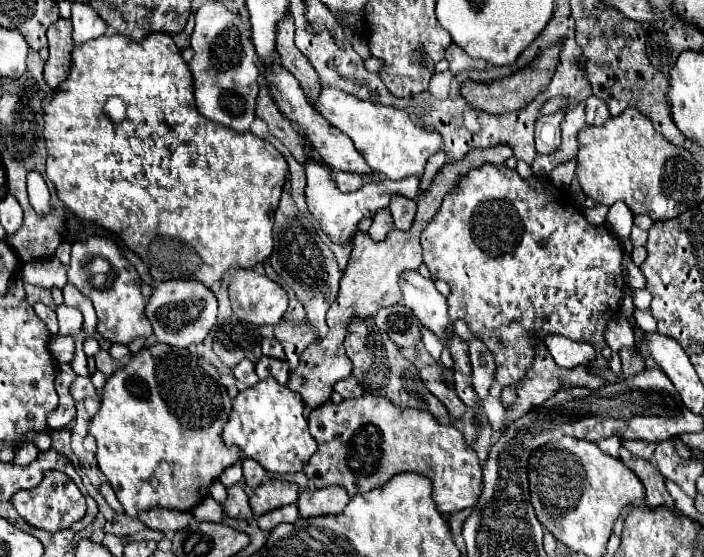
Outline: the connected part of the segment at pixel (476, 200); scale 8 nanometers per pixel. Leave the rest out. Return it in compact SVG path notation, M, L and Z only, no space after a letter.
M482 164L480 168L472 168L468 174L458 178L458 184L450 190L450 194L444 198L440 210L436 212L436 218L432 218L426 224L426 228L420 234L420 246L422 246L422 254L424 254L424 264L428 266L432 278L444 280L450 286L448 312L450 312L452 322L458 318L466 320L470 330L484 340L484 344L488 346L488 350L496 358L496 364L498 364L496 380L502 386L510 386L510 384L518 382L520 378L524 378L524 374L528 372L528 368L534 362L536 342L544 342L546 334L560 334L560 336L576 340L576 342L584 340L588 344L594 344L596 346L596 360L592 360L590 366L608 368L608 358L602 356L602 348L606 346L604 330L606 330L610 316L614 312L620 312L620 302L624 298L624 288L626 288L626 282L622 278L622 264L620 264L622 262L622 246L620 246L620 240L606 226L588 224L586 218L582 216L582 212L578 208L574 208L572 202L568 202L568 196L564 192L560 192L560 188L556 188L554 182L550 182L548 178L532 176L532 178L524 180L518 176L516 170L510 170L504 164L502 166Z

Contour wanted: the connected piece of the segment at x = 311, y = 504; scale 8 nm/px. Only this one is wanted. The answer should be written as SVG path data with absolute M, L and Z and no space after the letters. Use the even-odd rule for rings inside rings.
M328 486L302 490L296 506L304 518L312 518L324 514L340 514L348 502L350 496L342 486Z

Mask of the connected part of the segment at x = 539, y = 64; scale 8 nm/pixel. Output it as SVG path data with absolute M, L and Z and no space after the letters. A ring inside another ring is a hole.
M552 46L548 50L544 50L536 62L524 70L518 70L516 74L508 76L508 78L502 78L502 80L496 80L496 82L488 82L488 84L478 84L478 82L464 82L462 86L462 96L472 102L474 108L478 110L484 110L484 112L490 112L490 114L506 114L506 112L516 112L524 106L528 106L528 102L532 102L540 92L546 90L548 86L548 80L552 78L554 74L554 68L558 64L558 54L560 54L560 48L558 46Z

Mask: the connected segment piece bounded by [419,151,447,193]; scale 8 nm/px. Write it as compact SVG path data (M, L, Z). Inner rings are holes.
M439 151L434 156L430 157L430 160L428 160L425 167L424 176L421 178L419 193L422 193L428 189L428 186L434 179L436 172L442 165L445 164L446 160L447 155L444 151Z

